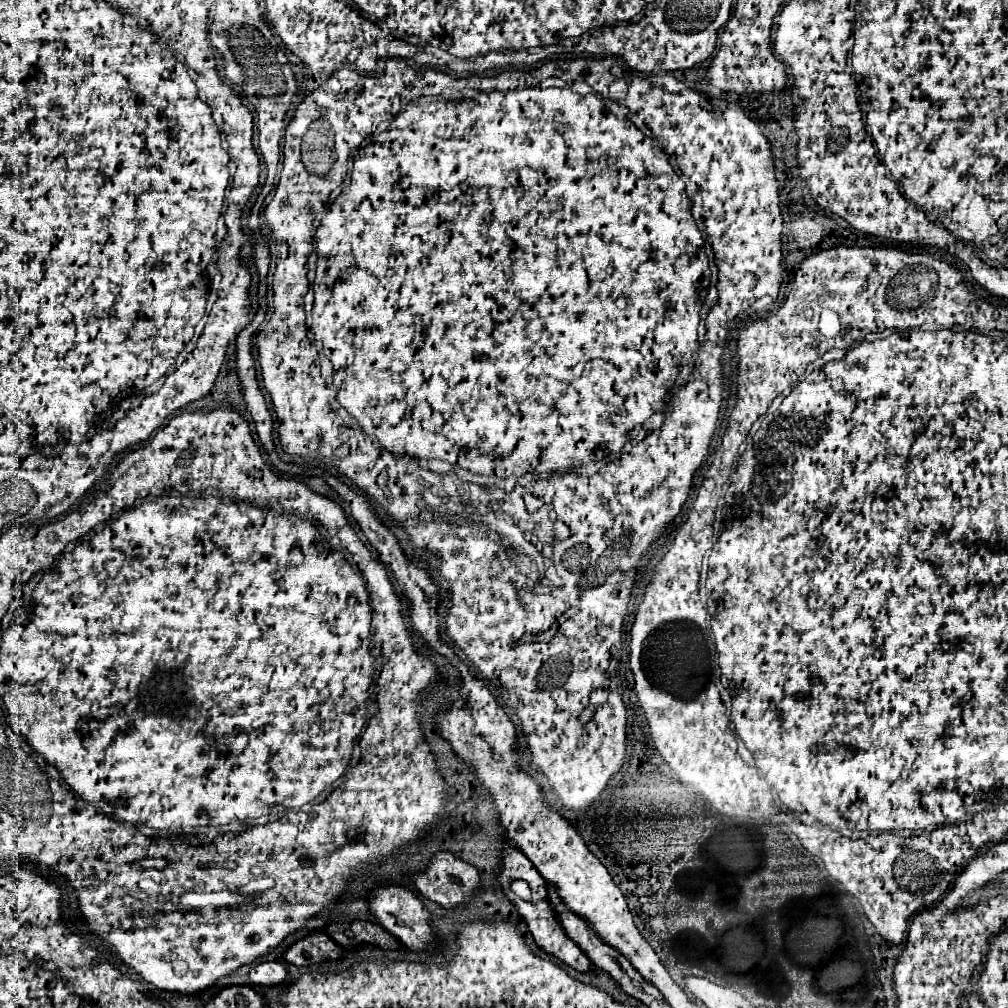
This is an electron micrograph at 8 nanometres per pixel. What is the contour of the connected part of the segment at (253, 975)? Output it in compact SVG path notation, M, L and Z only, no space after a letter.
M262 962L250 968L250 980L258 986L280 986L288 982L288 970L278 962Z

